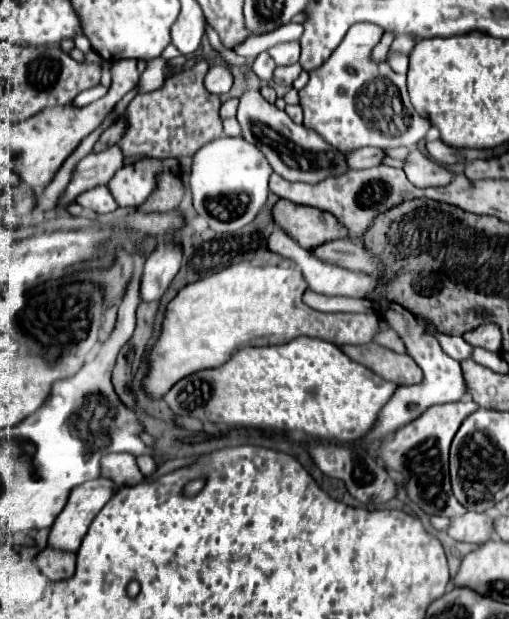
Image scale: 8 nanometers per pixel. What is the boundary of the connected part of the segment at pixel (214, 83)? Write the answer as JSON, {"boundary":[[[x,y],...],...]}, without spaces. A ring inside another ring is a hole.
{"boundary":[[[228,65],[210,67],[204,83],[206,83],[208,92],[216,95],[224,95],[230,91],[230,87],[234,83],[234,75],[232,75],[232,71],[230,71]]]}

